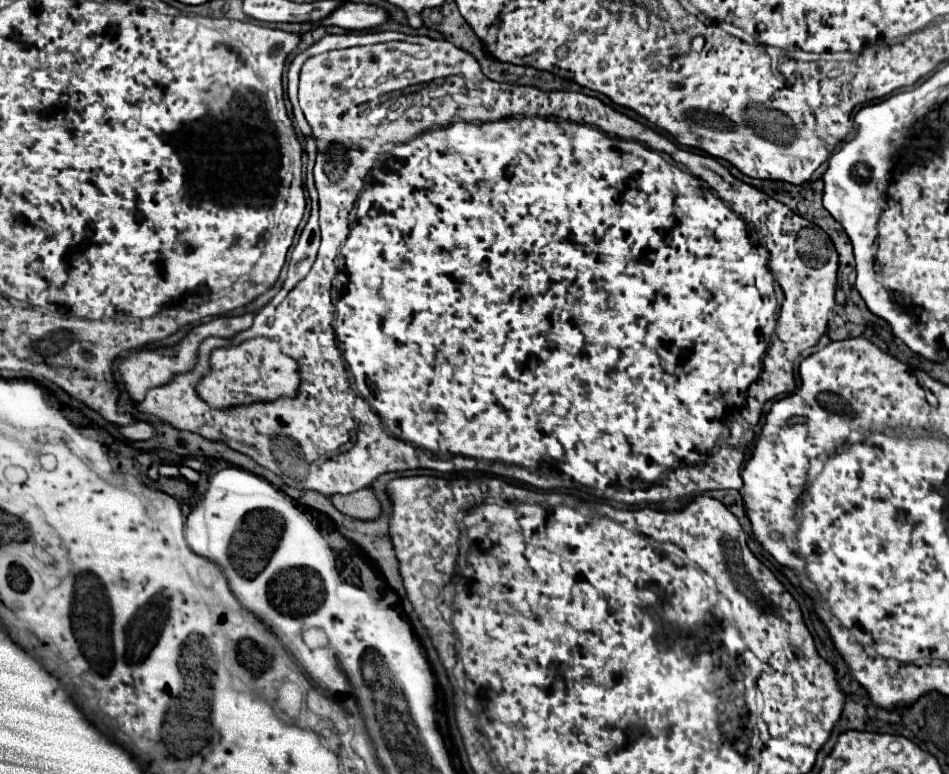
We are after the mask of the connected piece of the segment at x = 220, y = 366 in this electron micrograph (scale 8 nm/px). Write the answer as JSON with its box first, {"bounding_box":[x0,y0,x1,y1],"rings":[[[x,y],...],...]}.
{"bounding_box":[197,338,299,406],"rings":[[[267,338],[245,340],[243,344],[215,350],[211,354],[211,372],[197,384],[199,396],[211,406],[251,404],[253,400],[273,400],[293,396],[299,384],[297,362],[285,356],[279,346]]]}

